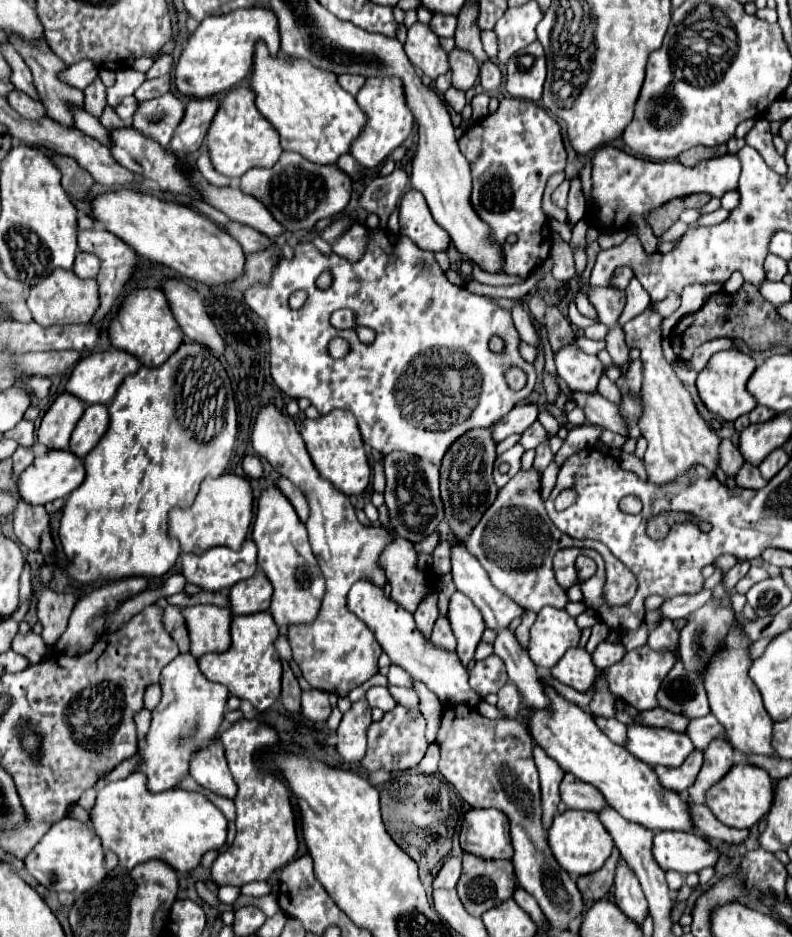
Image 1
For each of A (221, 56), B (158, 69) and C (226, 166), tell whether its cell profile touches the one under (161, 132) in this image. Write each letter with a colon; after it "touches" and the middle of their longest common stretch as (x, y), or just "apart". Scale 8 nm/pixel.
A: touches (178, 94)
B: apart
C: apart

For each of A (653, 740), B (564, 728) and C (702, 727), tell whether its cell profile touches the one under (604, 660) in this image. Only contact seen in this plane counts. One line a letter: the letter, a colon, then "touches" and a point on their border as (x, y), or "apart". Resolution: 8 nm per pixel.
A: apart
B: apart
C: apart

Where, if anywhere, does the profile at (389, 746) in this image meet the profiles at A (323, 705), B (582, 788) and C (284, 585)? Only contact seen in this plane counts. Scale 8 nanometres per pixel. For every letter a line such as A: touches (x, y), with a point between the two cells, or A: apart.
A: apart
B: apart
C: apart

